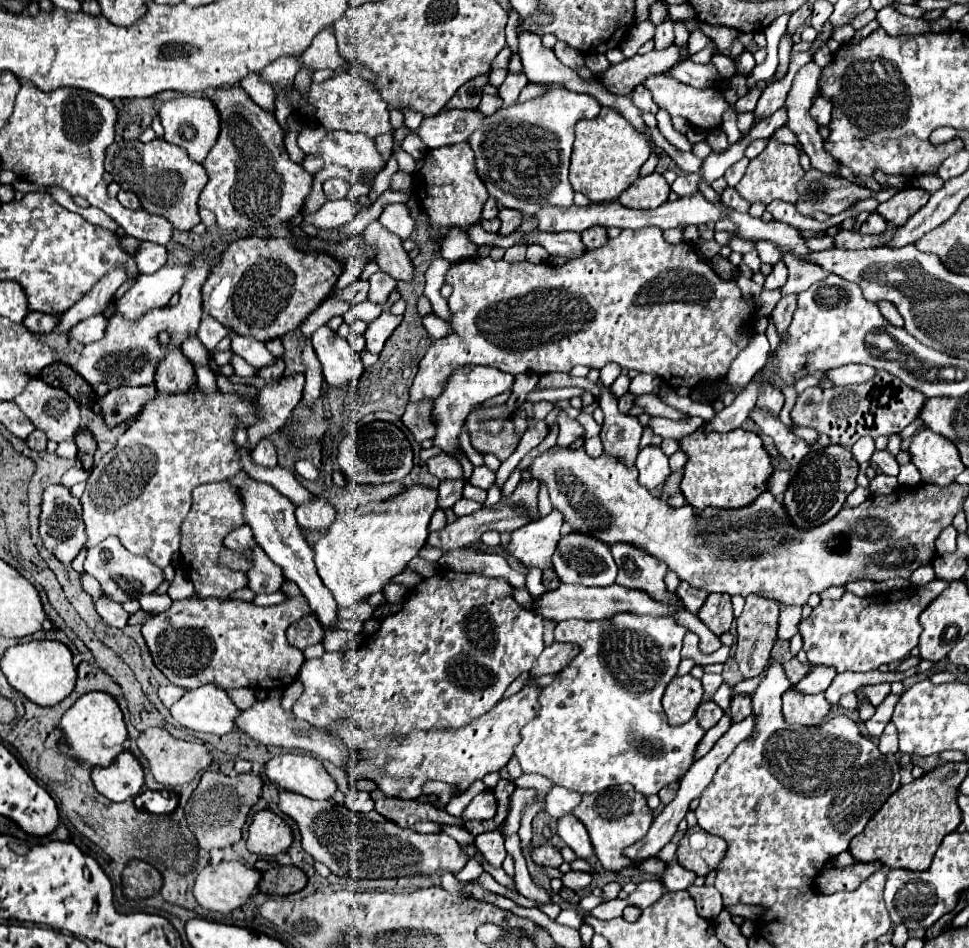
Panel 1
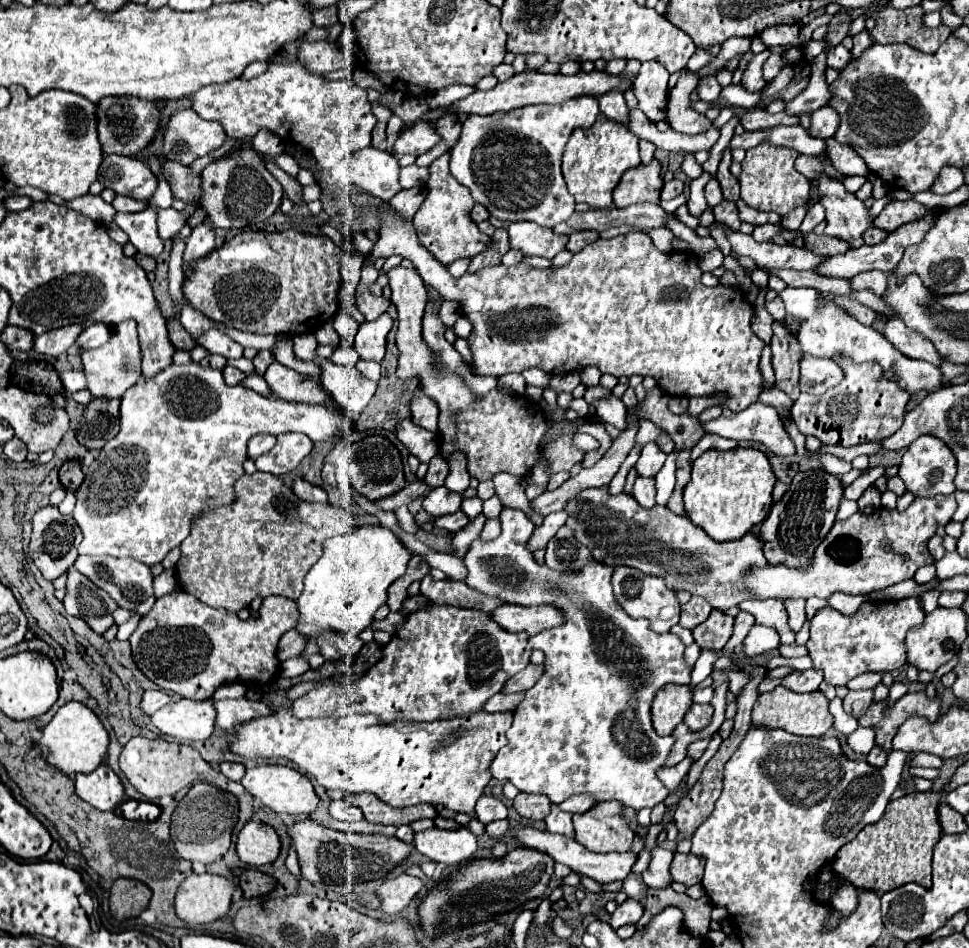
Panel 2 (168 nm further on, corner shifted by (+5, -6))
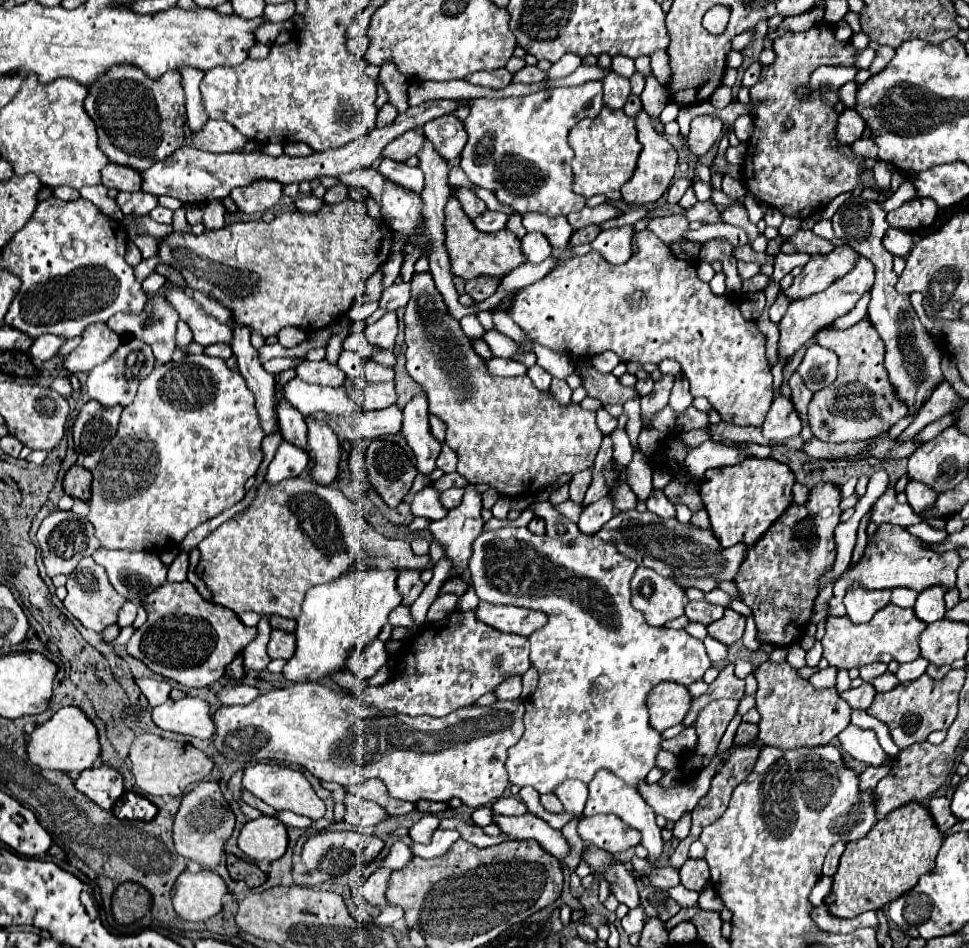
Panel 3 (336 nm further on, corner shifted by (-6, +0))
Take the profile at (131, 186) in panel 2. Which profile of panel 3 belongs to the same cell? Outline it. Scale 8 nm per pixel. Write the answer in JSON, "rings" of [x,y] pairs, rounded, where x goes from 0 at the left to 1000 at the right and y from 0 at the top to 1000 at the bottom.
{"rings":[[[112,172],[106,180],[104,180],[104,193],[110,199],[121,199],[121,201],[143,201],[146,197],[146,185],[135,178],[135,176],[127,176],[127,174],[117,174]]]}

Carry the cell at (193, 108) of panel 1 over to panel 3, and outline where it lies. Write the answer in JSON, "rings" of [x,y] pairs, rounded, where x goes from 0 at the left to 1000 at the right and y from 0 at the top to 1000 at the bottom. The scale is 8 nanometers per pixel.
{"rings":[[[216,126],[209,136],[199,142],[199,155],[214,161],[249,161],[253,153],[253,142],[240,136],[234,128]]]}

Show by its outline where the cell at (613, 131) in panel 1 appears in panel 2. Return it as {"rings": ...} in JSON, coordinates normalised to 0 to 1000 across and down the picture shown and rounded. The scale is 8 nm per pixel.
{"rings":[[[619,119],[611,134],[592,136],[592,140],[588,142],[580,166],[580,185],[594,214],[607,214],[613,220],[625,220],[632,216],[632,201],[638,195],[640,187],[648,178],[658,176],[658,172],[658,145],[636,128],[621,123]]]}

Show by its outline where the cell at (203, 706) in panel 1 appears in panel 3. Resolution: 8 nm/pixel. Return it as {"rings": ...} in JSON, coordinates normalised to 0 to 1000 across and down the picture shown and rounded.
{"rings":[[[189,735],[185,739],[170,739],[158,748],[158,763],[164,769],[197,775],[203,780],[218,780],[222,765],[216,752],[216,744],[203,735]]]}

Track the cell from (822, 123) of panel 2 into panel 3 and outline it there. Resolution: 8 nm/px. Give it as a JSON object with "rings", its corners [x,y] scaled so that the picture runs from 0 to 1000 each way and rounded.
{"rings":[[[872,115],[866,121],[866,132],[864,132],[864,147],[868,151],[880,151],[884,147],[889,147],[893,138],[893,128],[889,126],[889,121],[882,115]]]}

